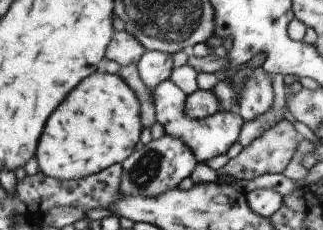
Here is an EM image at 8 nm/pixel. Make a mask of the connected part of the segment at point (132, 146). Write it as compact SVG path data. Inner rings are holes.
M102 70L87 77L58 106L58 113L49 117L45 132L39 141L37 156L41 170L47 176L63 180L80 180L104 172L116 164L123 164L140 146L140 135L144 131L141 101L134 88L119 73L110 74Z

